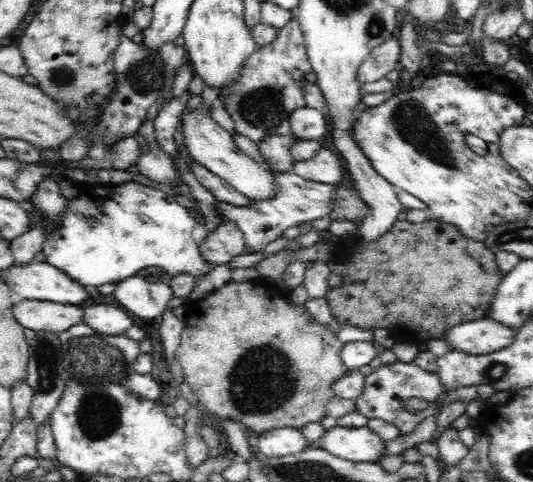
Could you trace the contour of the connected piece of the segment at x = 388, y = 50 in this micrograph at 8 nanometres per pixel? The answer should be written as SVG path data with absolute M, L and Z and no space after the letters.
M392 34L386 42L376 46L359 66L357 79L361 84L382 80L392 70L396 69L400 44L398 38Z

